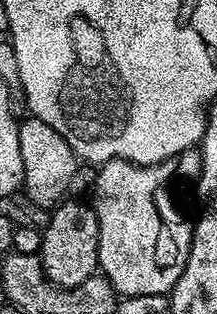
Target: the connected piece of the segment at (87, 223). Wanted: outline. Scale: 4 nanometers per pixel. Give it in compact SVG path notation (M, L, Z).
M65 200L60 203L52 211L53 214L49 218L49 223L43 226L41 236L41 248L39 257L41 259L42 268L45 270L46 277L53 283L54 286L62 290L75 288L77 285L83 284L89 277L98 273L99 267L97 264L97 249L99 248L99 224L97 217L93 211L92 205L83 203L81 200L73 200L77 202L69 202Z

